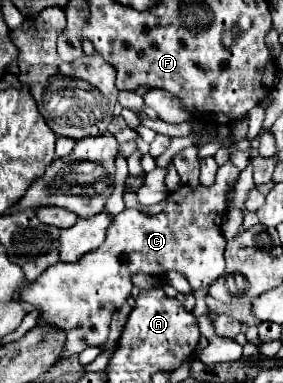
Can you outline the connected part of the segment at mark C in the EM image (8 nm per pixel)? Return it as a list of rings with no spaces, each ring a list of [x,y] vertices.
[[[231,162],[223,164],[217,172],[213,186],[197,186],[191,190],[191,186],[179,186],[173,194],[169,194],[169,202],[165,212],[157,216],[145,216],[137,210],[123,210],[111,226],[107,228],[107,238],[99,250],[93,250],[91,254],[85,254],[75,264],[57,262],[51,266],[51,270],[45,270],[33,284],[21,288],[19,300],[29,302],[37,308],[39,326],[55,326],[65,332],[65,350],[59,354],[61,358],[71,358],[79,352],[83,352],[89,346],[101,346],[109,336],[109,322],[117,308],[121,308],[131,294],[131,276],[137,272],[151,274],[151,276],[163,276],[167,270],[181,272],[193,290],[199,290],[203,286],[211,286],[219,276],[225,272],[225,238],[221,234],[221,224],[225,218],[227,208],[227,188],[229,184],[235,184],[239,178],[239,168]]]

